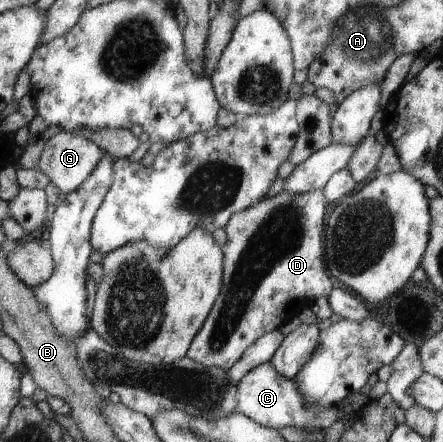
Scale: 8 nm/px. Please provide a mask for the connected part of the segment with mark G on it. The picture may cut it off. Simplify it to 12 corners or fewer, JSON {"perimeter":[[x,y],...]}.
{"perimeter":[[68,130],[47,141],[36,168],[67,195],[105,152]]}

